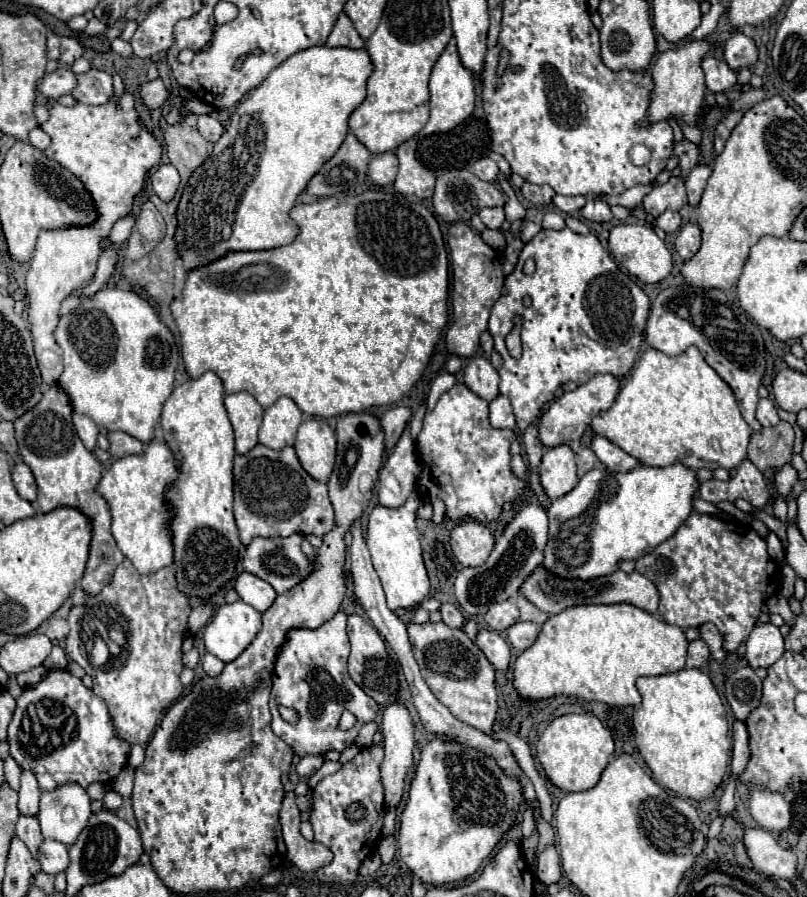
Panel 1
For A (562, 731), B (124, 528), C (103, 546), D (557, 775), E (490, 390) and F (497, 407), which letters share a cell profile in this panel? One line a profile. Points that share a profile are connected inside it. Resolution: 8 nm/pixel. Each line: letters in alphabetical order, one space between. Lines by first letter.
A D
B
C
E
F

